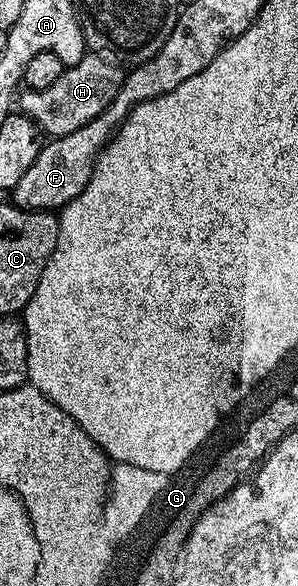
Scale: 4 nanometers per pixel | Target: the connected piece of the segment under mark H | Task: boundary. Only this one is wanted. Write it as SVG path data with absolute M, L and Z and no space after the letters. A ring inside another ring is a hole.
M87 53L79 63L64 68L61 79L57 79L59 85L31 89L23 94L20 92L17 97L18 108L30 117L44 134L49 133L52 138L67 136L77 131L101 115L119 91L120 70L114 62L105 60L107 59L100 54Z

